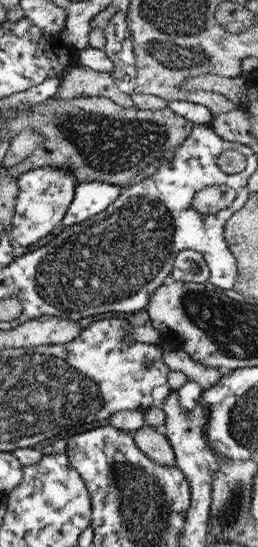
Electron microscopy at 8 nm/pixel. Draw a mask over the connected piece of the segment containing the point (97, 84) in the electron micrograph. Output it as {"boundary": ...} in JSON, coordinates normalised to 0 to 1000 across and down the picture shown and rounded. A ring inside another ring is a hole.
{"boundary":[[[306,119],[267,126],[236,146],[229,166],[213,172],[229,179],[310,179],[380,174],[411,179],[442,179],[465,194],[504,183],[496,176],[473,172],[450,144],[430,133],[380,132],[326,119]]]}

